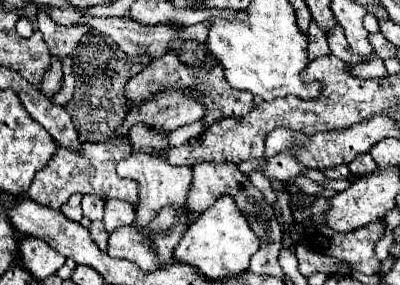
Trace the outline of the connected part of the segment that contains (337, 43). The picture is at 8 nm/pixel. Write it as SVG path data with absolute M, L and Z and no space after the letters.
M339 25L333 27L333 31L327 35L327 41L329 41L331 49L333 49L333 55L339 57L339 59L343 59L345 63L349 63L349 65L353 65L353 67L369 61L369 59L359 59L359 55L355 55L355 53L351 51L351 47L349 47L345 35L343 35L343 29L341 29Z

